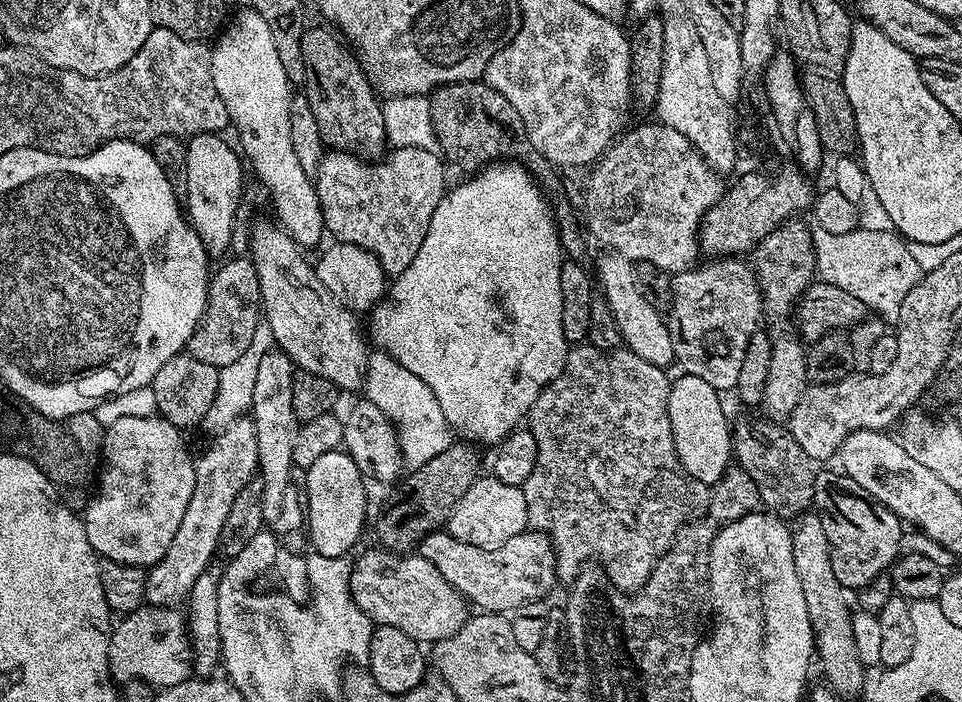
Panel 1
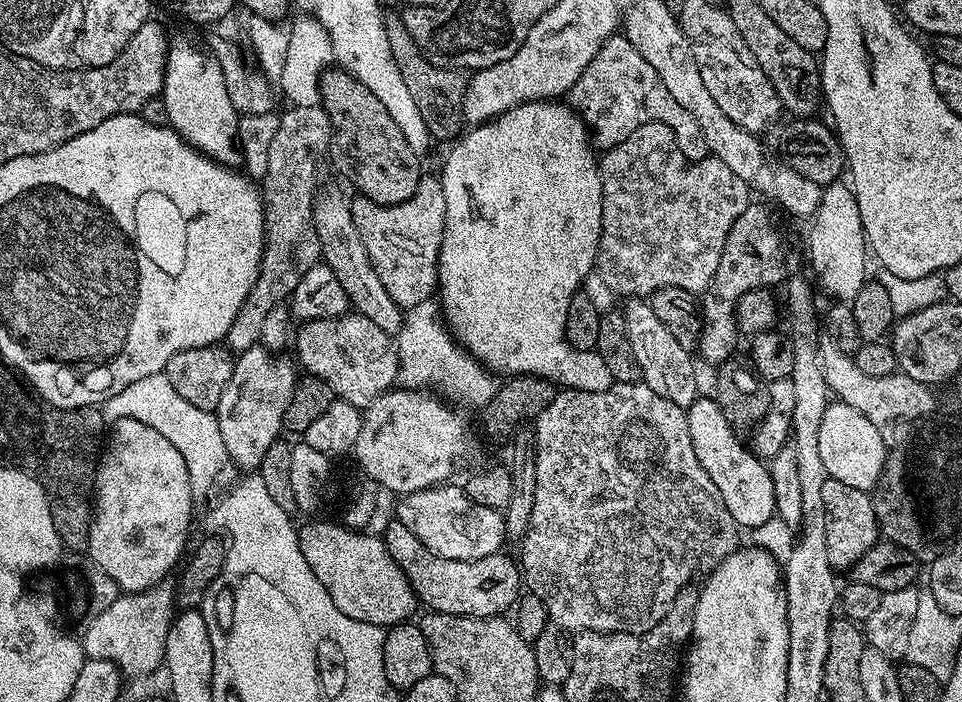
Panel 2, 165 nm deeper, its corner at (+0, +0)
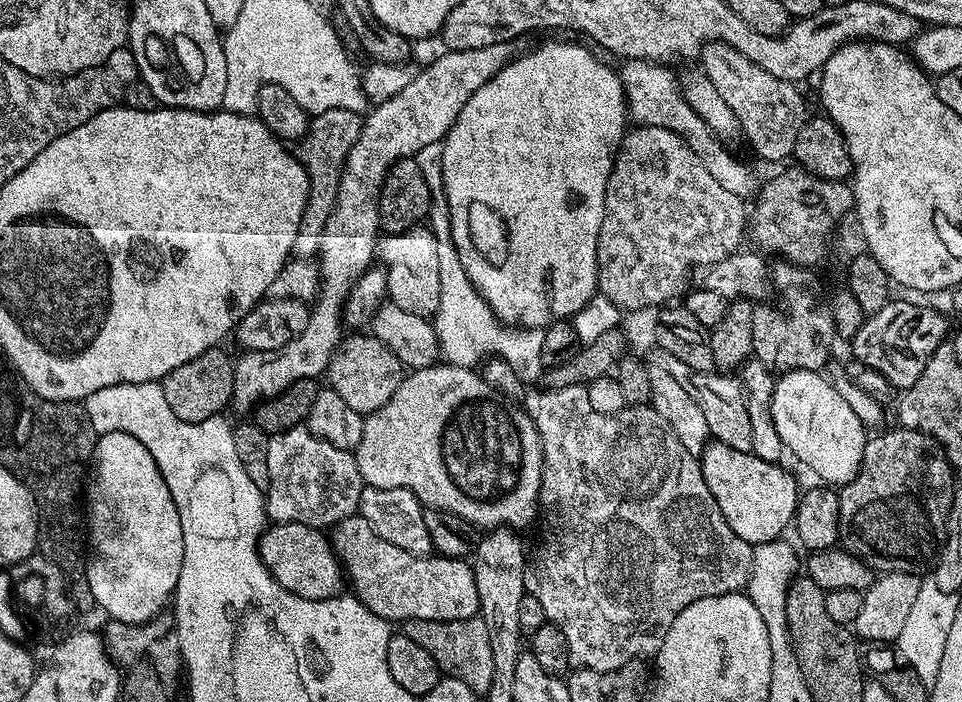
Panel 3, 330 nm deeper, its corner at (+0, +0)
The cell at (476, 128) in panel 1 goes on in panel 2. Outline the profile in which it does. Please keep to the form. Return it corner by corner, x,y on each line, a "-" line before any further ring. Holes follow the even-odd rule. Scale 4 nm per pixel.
388,14
383,19
386,42
390,42
390,54
398,66
398,74
402,74
402,82
406,82
406,90
410,90
410,98
414,98
414,103
418,105
418,111
428,124
430,134
437,141
448,139
451,141
462,128
460,107
464,101
465,73
455,68
437,68
436,65
429,64
410,38
399,15

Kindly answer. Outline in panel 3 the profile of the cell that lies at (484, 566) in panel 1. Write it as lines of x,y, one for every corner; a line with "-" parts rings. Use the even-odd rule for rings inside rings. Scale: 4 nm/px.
359,514
341,520
334,532
334,548
350,581
351,591
382,619
389,622
468,620
479,613
478,582
467,559
443,554
415,556
398,550
394,542
378,535
370,522

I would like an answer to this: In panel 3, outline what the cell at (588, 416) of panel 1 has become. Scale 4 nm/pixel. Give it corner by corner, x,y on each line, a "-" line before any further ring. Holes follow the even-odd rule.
585,385
549,388
541,393
536,400
534,419
544,451
539,507
542,509
542,520
544,516
545,532
544,544
537,546
536,553
533,556
531,553
526,564
526,592
542,602
545,621
558,626
558,630
566,634
568,654
576,668
613,672
627,664
643,661
643,656
655,657
674,618
678,618
678,614
682,614
682,610
686,610
690,602
698,602
698,598
710,598
718,594
744,592
750,578
753,545
747,544
745,540
738,538
738,534
734,534
734,530
730,530
714,494
710,493
705,482
699,459
690,454
690,450
679,441
678,434
671,429
670,422
651,408
651,405
627,405
621,412
606,415
594,410
589,389

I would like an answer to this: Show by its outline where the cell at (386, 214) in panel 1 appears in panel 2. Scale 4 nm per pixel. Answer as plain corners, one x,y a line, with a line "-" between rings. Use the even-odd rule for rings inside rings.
421,175
415,194
401,204
379,204
361,195
355,199
351,201
354,226
358,226
362,246
366,246
366,254
390,298
402,310
433,299
438,288
436,267
446,220
446,198
439,179

